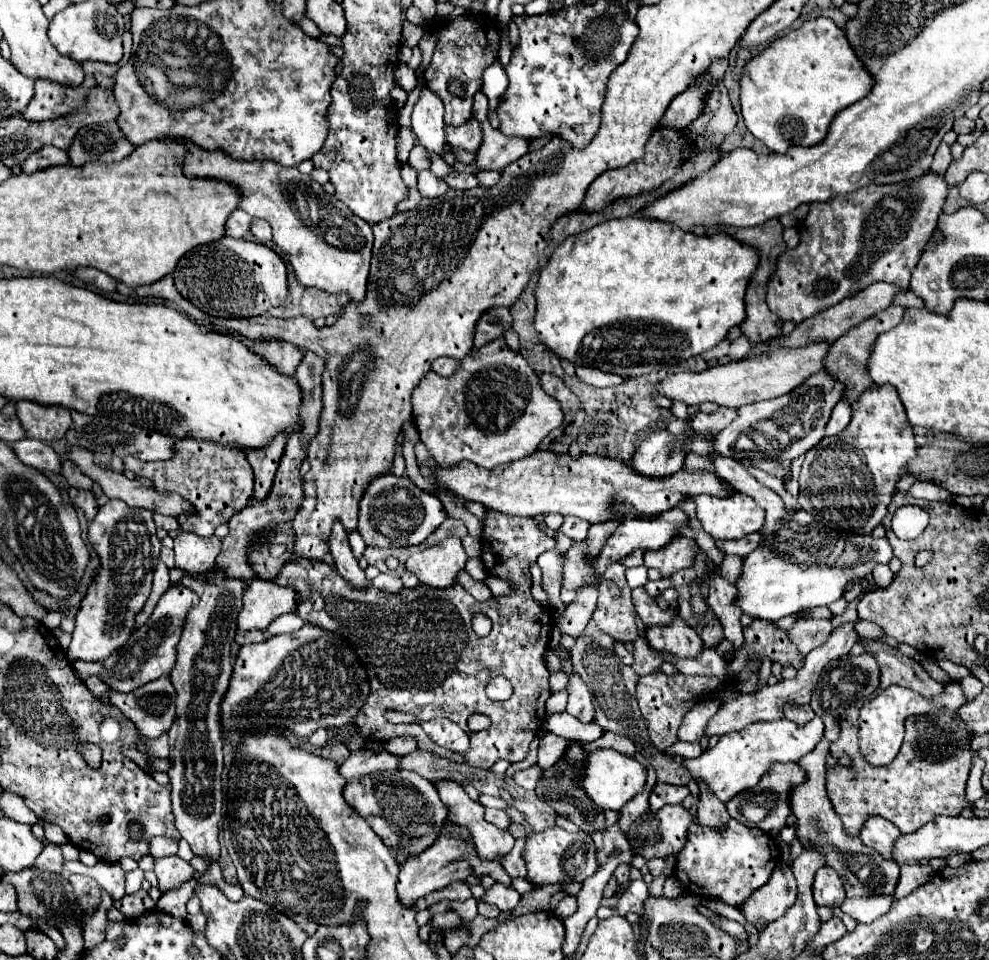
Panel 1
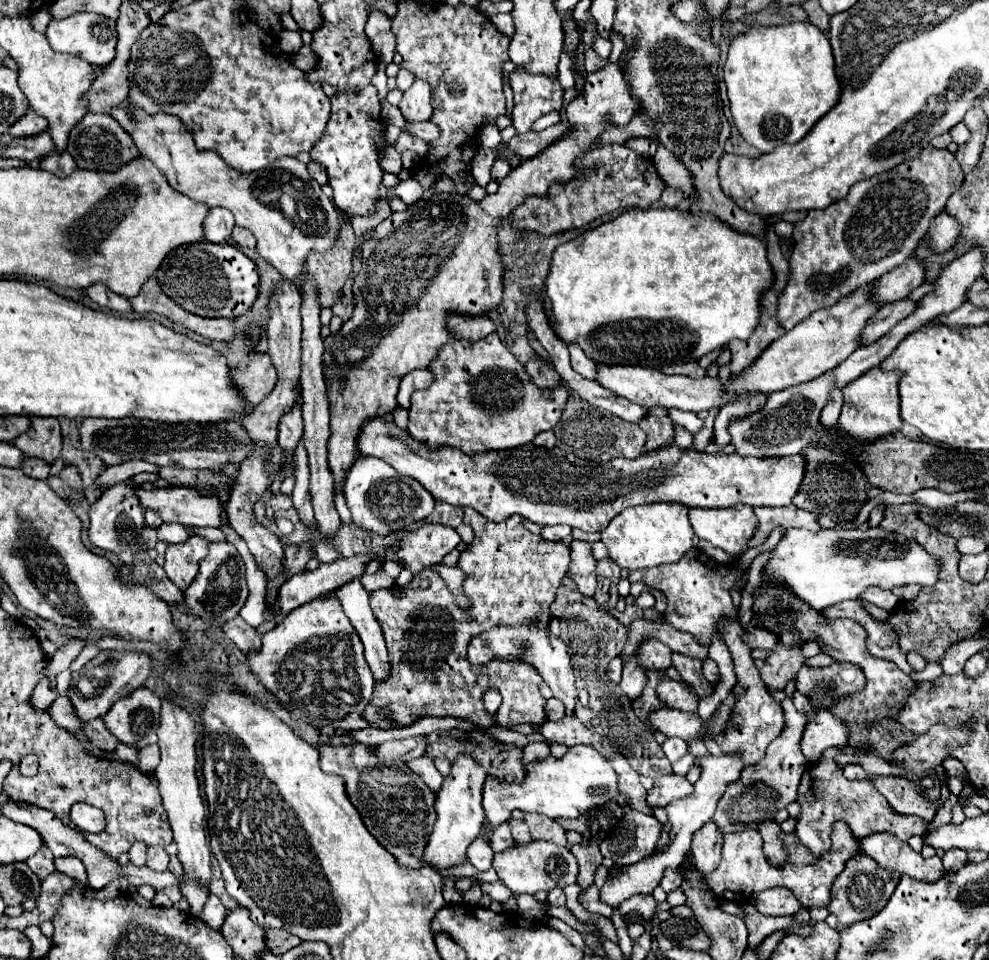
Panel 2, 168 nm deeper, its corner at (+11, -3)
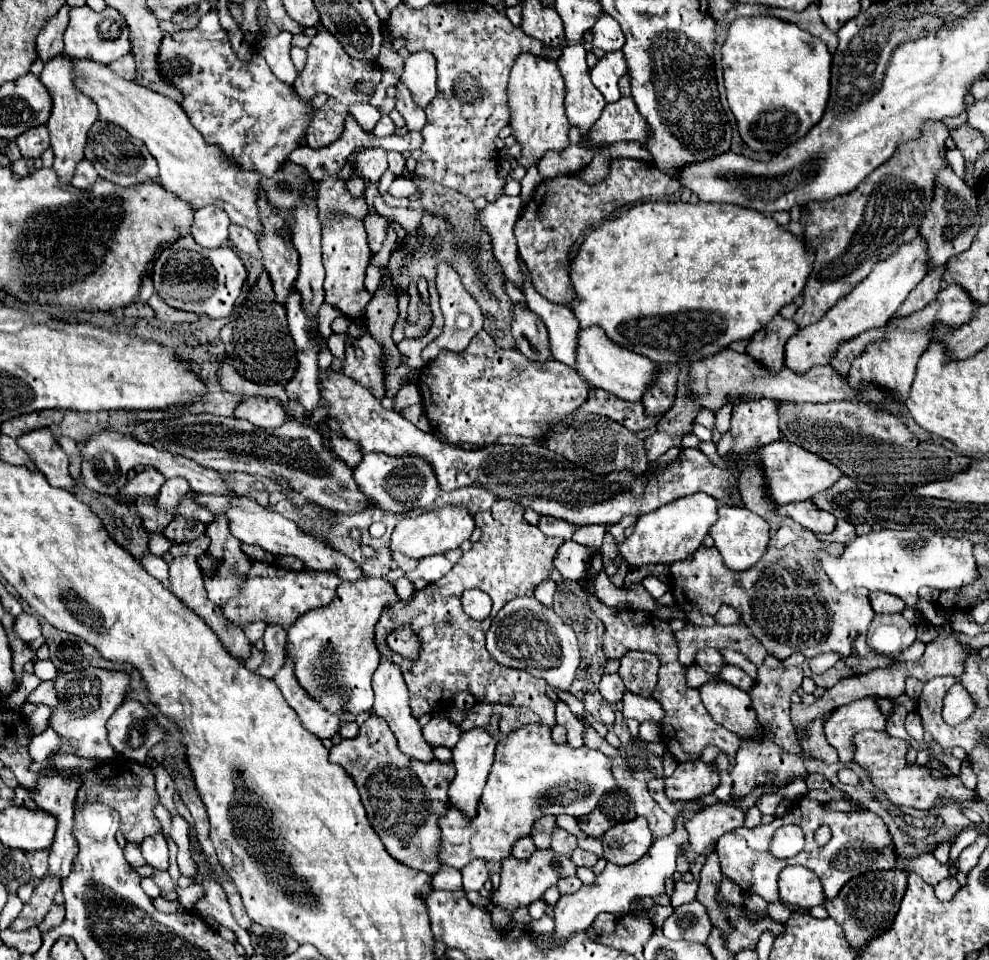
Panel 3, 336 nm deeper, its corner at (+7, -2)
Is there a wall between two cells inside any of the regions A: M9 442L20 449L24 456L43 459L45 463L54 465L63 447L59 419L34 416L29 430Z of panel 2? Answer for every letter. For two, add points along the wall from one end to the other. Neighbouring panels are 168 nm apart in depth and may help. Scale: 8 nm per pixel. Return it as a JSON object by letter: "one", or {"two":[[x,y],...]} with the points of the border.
{"A":"one"}

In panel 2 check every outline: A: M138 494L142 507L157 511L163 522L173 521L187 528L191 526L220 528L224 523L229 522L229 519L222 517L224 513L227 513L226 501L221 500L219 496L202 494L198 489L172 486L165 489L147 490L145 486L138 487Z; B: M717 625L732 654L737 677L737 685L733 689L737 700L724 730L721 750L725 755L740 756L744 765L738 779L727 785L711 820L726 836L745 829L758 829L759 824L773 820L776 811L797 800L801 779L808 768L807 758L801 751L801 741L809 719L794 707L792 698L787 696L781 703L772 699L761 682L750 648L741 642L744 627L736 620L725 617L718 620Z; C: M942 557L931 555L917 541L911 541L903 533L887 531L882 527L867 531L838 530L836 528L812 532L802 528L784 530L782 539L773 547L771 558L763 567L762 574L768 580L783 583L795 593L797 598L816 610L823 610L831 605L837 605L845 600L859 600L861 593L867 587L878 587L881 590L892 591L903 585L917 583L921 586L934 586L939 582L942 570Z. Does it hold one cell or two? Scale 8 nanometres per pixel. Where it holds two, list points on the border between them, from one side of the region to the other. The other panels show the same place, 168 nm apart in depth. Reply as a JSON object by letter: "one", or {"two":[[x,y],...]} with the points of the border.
{"A":"one","B":{"two":[[781,703],[783,727],[780,733],[767,745],[763,758],[755,764],[744,766]]},"C":"one"}

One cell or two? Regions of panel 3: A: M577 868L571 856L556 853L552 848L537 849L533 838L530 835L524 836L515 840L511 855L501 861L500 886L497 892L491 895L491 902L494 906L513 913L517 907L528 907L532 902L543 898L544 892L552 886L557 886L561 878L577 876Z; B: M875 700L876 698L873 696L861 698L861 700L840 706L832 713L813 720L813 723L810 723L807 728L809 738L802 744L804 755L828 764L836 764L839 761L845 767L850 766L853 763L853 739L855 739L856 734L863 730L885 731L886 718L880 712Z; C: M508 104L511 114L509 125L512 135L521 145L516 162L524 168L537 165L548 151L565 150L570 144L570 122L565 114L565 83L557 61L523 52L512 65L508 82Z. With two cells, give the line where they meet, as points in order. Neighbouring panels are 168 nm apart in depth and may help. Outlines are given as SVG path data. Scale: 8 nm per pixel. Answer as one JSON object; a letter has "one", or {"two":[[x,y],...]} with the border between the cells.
{"A":{"two":[[536,848],[525,858],[510,855]]},"B":{"two":[[829,714],[823,720],[822,732],[825,739],[836,750],[839,760]]},"C":"one"}

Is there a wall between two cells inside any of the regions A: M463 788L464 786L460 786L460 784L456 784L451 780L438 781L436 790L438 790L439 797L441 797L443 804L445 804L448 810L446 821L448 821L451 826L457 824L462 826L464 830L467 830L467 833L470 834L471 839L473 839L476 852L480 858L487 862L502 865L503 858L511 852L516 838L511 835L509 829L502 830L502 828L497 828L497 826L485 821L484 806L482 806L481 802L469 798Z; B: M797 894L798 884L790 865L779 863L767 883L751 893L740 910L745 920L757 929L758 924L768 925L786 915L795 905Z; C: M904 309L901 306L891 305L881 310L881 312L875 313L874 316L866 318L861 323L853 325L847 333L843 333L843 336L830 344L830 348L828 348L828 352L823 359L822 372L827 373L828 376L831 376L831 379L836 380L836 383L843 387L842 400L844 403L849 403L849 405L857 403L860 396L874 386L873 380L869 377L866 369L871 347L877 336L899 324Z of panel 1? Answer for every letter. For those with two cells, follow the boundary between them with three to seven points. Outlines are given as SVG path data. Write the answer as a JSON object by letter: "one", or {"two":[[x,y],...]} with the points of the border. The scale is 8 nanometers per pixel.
{"A":"one","B":"one","C":"one"}

